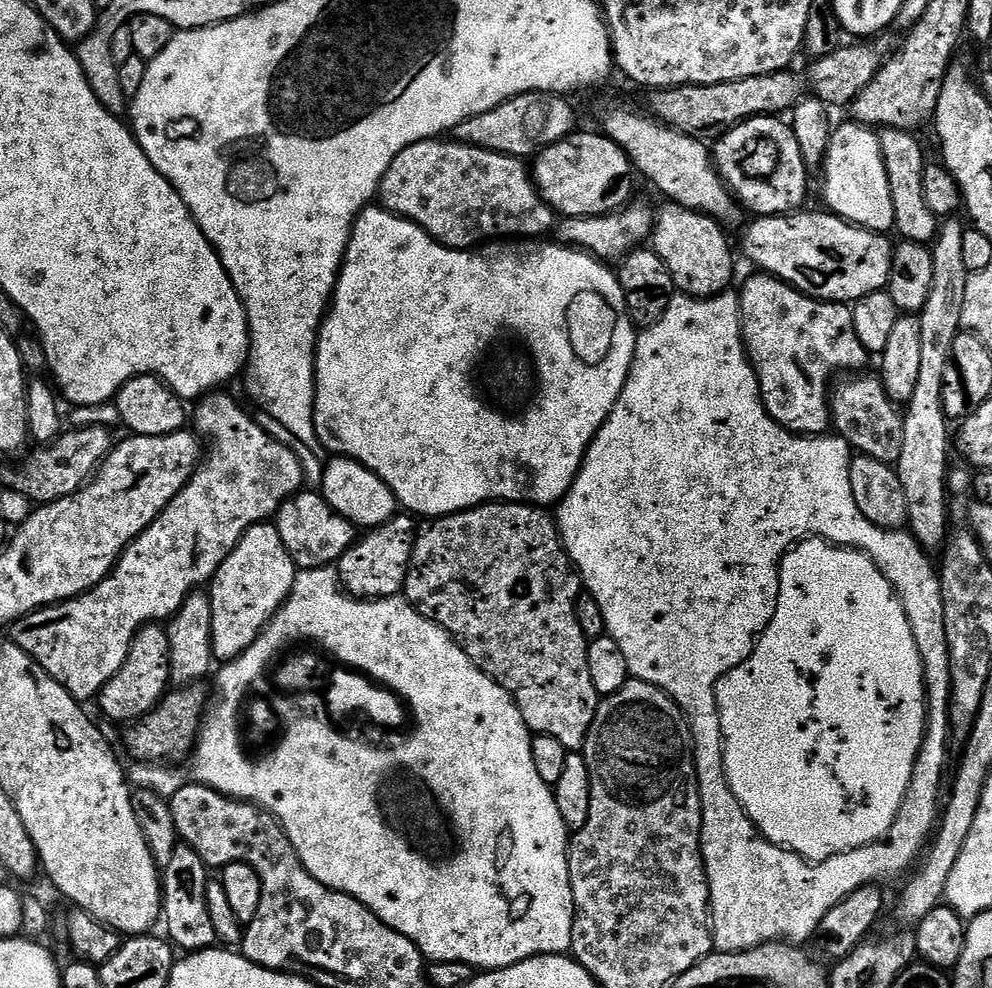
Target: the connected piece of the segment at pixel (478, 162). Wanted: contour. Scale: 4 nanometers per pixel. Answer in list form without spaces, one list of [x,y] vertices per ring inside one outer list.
[[[433,138],[406,146],[390,162],[380,183],[378,200],[388,211],[418,225],[433,240],[461,250],[472,250],[497,238],[544,238],[558,224],[557,213],[536,191],[529,165],[521,157],[482,150],[452,138]]]

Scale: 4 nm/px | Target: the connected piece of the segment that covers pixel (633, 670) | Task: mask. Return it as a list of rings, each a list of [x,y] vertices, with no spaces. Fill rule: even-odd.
[[[729,290],[720,293],[719,296],[710,296],[707,300],[700,300],[696,296],[686,296],[677,294],[673,296],[670,306],[666,306],[666,314],[662,314],[662,318],[658,318],[658,322],[654,322],[654,326],[643,329],[637,335],[636,349],[634,350],[634,359],[628,371],[628,381],[622,390],[622,394],[618,398],[618,402],[614,402],[614,410],[610,410],[610,414],[606,418],[606,422],[598,430],[598,434],[590,442],[590,446],[584,455],[584,461],[580,467],[580,473],[576,475],[576,481],[573,482],[572,488],[568,493],[560,499],[560,503],[555,505],[554,519],[556,527],[560,530],[560,543],[564,545],[564,550],[568,554],[569,560],[572,561],[572,567],[580,574],[583,587],[586,589],[587,595],[594,598],[594,602],[598,602],[598,606],[602,606],[602,618],[604,619],[604,630],[607,635],[614,638],[614,642],[618,642],[618,647],[622,649],[622,655],[626,658],[626,666],[628,667],[629,677],[641,680],[647,684],[658,686],[666,695],[671,698],[675,704],[684,711],[684,716],[688,719],[688,729],[692,731],[692,754],[696,758],[696,777],[698,778],[698,790],[700,791],[700,801],[702,802],[702,834],[700,835],[700,853],[704,856],[704,865],[706,866],[706,874],[708,875],[708,885],[710,886],[710,904],[712,906],[712,943],[717,952],[745,952],[748,948],[757,948],[760,944],[767,944],[769,942],[804,942],[800,940],[811,941],[816,935],[816,928],[822,922],[822,918],[826,918],[826,914],[830,910],[834,910],[834,906],[838,906],[838,902],[842,902],[850,894],[854,894],[859,888],[864,888],[866,885],[873,882],[881,882],[880,880],[888,880],[891,876],[903,877],[921,859],[922,853],[925,851],[926,845],[931,841],[934,835],[934,829],[938,824],[938,817],[942,812],[942,792],[940,796],[940,787],[944,784],[944,767],[948,764],[948,748],[950,749],[950,725],[948,723],[948,706],[952,703],[952,679],[950,678],[950,650],[946,642],[946,626],[944,625],[944,615],[942,614],[942,586],[940,585],[940,573],[937,565],[932,564],[929,553],[908,530],[889,530],[886,528],[879,528],[874,526],[874,522],[870,522],[870,518],[866,518],[866,514],[862,514],[862,510],[858,510],[858,502],[854,502],[854,490],[850,490],[850,466],[852,465],[852,458],[854,449],[851,444],[846,443],[843,438],[835,434],[825,434],[822,436],[801,436],[794,432],[789,432],[788,429],[782,427],[775,418],[768,413],[764,408],[764,399],[760,397],[760,384],[756,380],[756,372],[752,368],[752,361],[748,359],[748,354],[744,350],[744,330],[740,318],[740,298],[735,291]],[[809,538],[823,538],[831,543],[839,544],[846,548],[855,548],[862,552],[867,552],[873,562],[878,566],[878,570],[882,570],[884,577],[890,582],[890,586],[896,592],[896,596],[902,602],[902,606],[906,610],[906,618],[910,622],[910,630],[914,630],[914,642],[918,642],[918,654],[922,658],[922,666],[924,667],[924,685],[928,688],[928,730],[924,734],[924,741],[922,742],[922,750],[916,759],[916,766],[910,786],[906,790],[906,798],[902,802],[902,806],[896,815],[894,826],[890,826],[887,836],[883,840],[876,841],[875,844],[868,844],[865,848],[852,850],[850,852],[843,852],[829,860],[823,860],[820,864],[813,864],[807,860],[803,860],[798,854],[789,852],[787,848],[780,848],[777,844],[771,844],[766,837],[760,835],[760,831],[752,825],[752,820],[746,814],[746,810],[738,802],[738,798],[734,798],[734,794],[728,785],[726,778],[726,770],[724,769],[724,739],[722,738],[722,722],[718,718],[718,702],[716,701],[716,683],[724,677],[730,670],[734,670],[734,666],[738,666],[742,662],[746,662],[746,658],[750,658],[750,654],[754,650],[756,641],[760,639],[761,634],[766,630],[766,626],[770,626],[770,622],[774,618],[774,610],[778,606],[778,590],[780,589],[780,561],[784,559],[787,552],[793,546],[800,543],[801,540]]]

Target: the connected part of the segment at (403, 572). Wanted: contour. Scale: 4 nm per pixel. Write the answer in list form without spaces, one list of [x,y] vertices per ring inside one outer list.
[[[397,514],[382,526],[367,529],[334,565],[341,588],[358,600],[388,600],[400,596],[410,570],[417,531],[417,521],[408,514]]]

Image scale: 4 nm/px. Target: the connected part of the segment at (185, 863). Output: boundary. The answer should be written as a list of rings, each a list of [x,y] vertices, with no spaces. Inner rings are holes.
[[[177,846],[174,858],[162,868],[162,924],[168,927],[167,939],[181,953],[191,954],[213,947],[217,943],[214,926],[210,922],[210,910],[206,906],[206,890],[210,879],[210,869],[192,848]],[[180,947],[180,948],[179,948]]]

